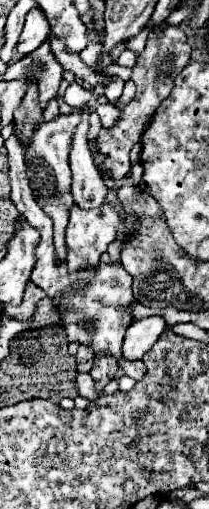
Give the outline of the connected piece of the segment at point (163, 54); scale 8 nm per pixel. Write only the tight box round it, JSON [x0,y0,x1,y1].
[98,22,190,180]

